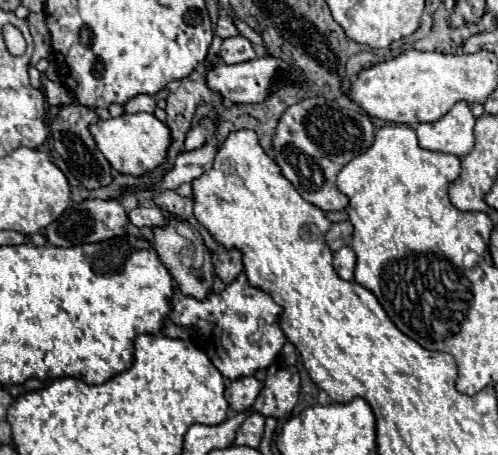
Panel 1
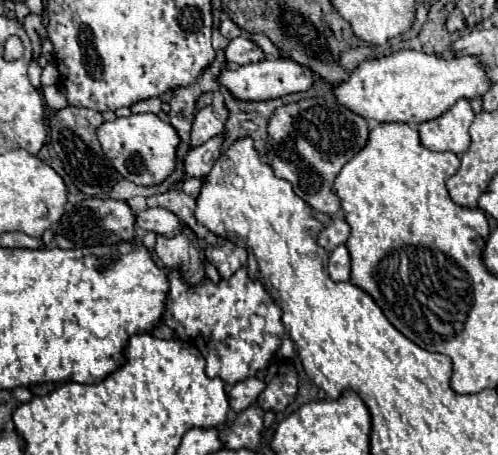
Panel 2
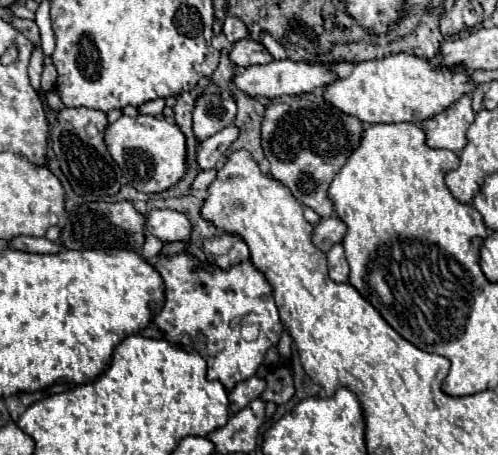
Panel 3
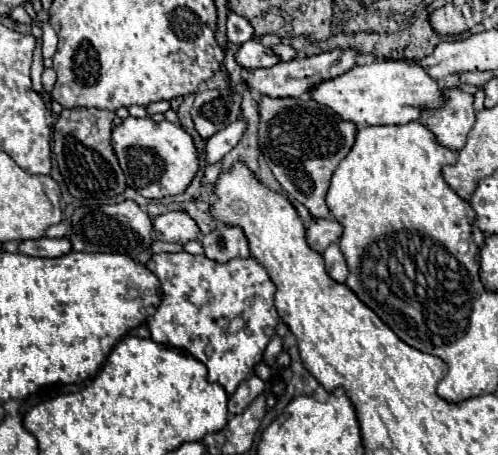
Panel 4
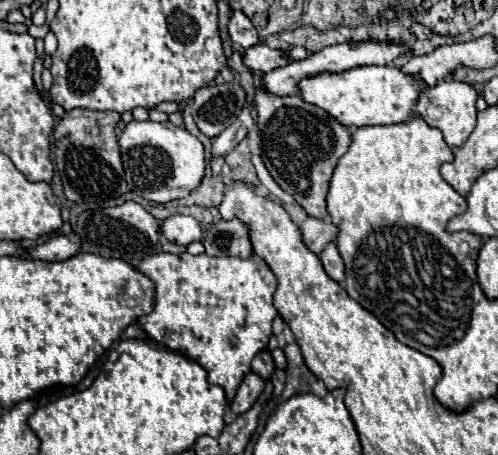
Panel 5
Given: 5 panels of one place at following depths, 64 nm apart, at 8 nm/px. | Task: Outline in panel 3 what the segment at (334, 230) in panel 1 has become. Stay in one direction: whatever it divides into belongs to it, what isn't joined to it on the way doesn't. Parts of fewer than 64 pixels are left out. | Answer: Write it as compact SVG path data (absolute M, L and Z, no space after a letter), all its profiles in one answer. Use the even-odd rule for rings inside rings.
M332 216L332 218L320 220L314 226L312 244L322 252L328 252L328 248L332 248L332 244L338 244L344 238L344 234L346 234L346 224L340 218Z

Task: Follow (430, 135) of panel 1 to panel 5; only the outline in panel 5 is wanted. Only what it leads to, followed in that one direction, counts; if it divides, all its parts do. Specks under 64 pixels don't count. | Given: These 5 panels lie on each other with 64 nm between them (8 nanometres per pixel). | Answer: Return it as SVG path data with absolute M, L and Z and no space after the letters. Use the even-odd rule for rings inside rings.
M440 80L436 86L426 88L416 102L416 114L420 114L430 126L440 128L444 134L444 140L450 148L456 148L460 144L464 144L468 140L468 136L472 134L474 126L476 126L476 100L478 100L478 92L460 80Z

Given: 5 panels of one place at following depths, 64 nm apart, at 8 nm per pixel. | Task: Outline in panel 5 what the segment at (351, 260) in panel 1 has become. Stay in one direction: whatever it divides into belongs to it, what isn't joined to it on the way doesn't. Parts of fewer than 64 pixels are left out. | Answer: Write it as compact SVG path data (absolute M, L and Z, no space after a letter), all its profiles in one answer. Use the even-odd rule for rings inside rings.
M330 242L322 254L320 254L320 260L322 260L322 266L326 270L326 274L336 280L336 282L342 282L344 280L344 264L342 264L342 258L338 254L338 248L334 242Z

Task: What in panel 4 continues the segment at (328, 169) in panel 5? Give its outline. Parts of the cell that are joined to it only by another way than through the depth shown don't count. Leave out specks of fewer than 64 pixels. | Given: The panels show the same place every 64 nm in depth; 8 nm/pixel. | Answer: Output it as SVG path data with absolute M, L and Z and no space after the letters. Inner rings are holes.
M262 96L260 102L260 150L268 162L274 178L282 190L302 202L314 218L330 218L326 206L326 192L330 178L340 160L350 152L356 138L356 124L340 120L330 108L316 104L310 98L270 98Z

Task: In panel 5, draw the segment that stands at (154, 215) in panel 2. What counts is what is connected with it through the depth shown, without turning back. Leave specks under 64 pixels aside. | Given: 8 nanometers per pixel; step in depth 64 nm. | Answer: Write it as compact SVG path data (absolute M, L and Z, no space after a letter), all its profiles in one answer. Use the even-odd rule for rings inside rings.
M176 214L162 222L162 236L174 244L188 246L192 242L200 242L204 236L204 230L202 230L200 222L194 220L192 216Z

